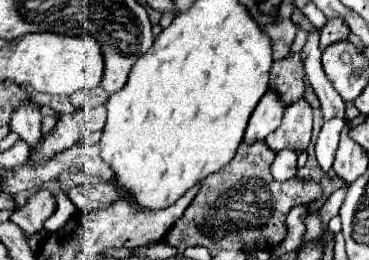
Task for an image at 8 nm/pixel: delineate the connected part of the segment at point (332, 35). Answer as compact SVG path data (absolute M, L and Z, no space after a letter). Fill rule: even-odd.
M327 19L327 23L321 29L321 43L319 43L319 47L325 49L331 43L337 43L337 41L347 39L347 35L349 35L349 29L347 29L347 23L345 21Z

